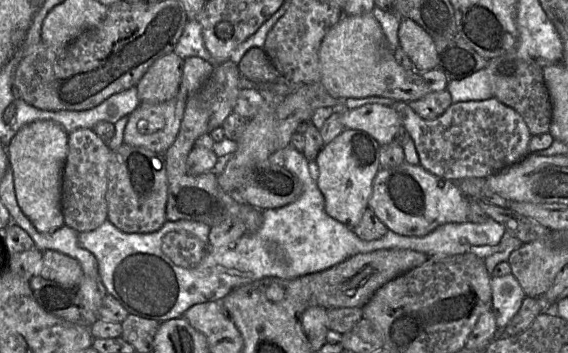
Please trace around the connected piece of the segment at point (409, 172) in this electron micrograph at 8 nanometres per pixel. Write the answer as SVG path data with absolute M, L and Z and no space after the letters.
M404 161L400 165L380 169L376 174L368 208L391 230L404 236L424 236L445 223L463 223L468 221L469 198L459 189L457 182L436 176L421 165L412 165Z

